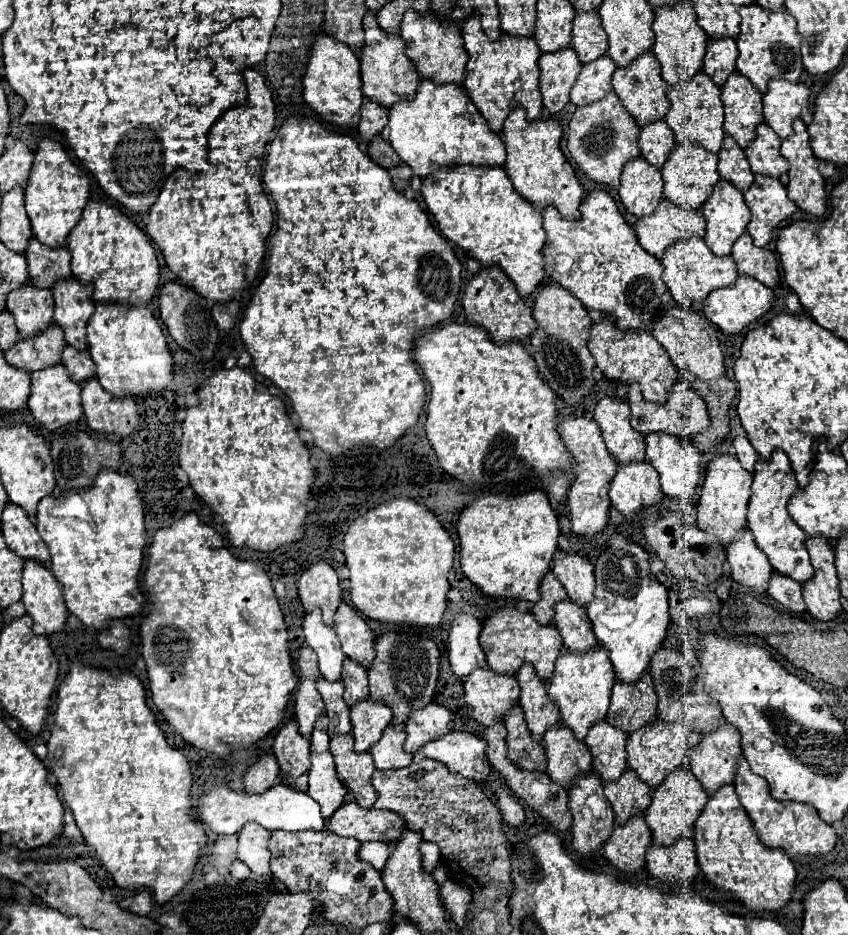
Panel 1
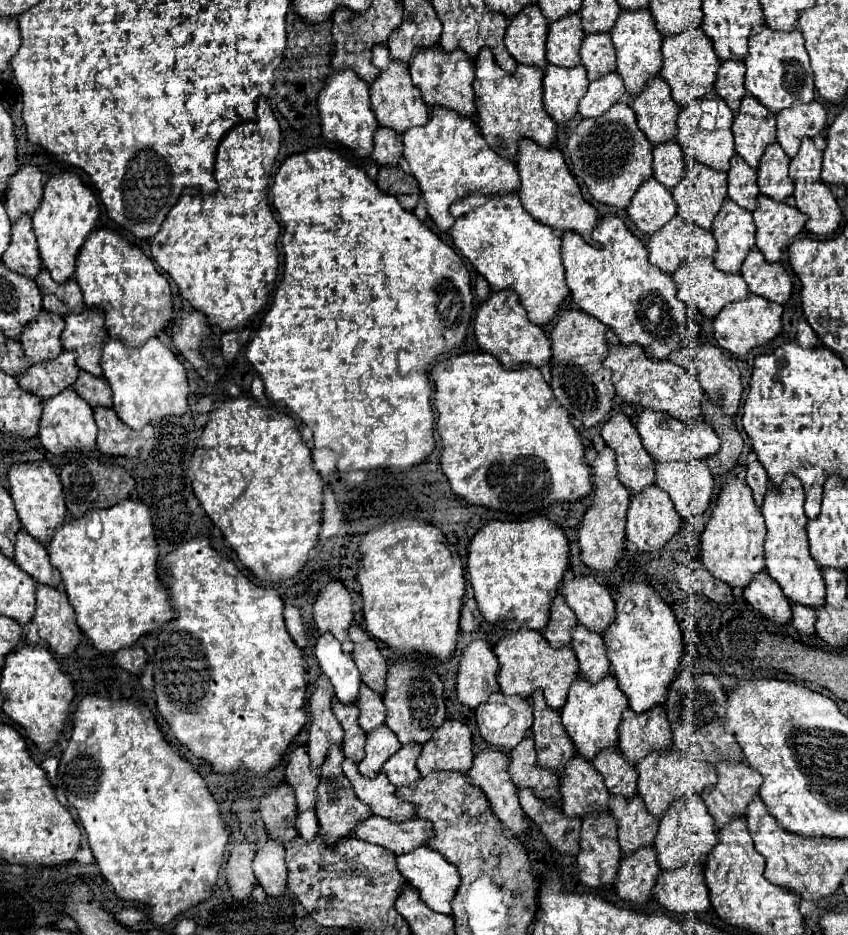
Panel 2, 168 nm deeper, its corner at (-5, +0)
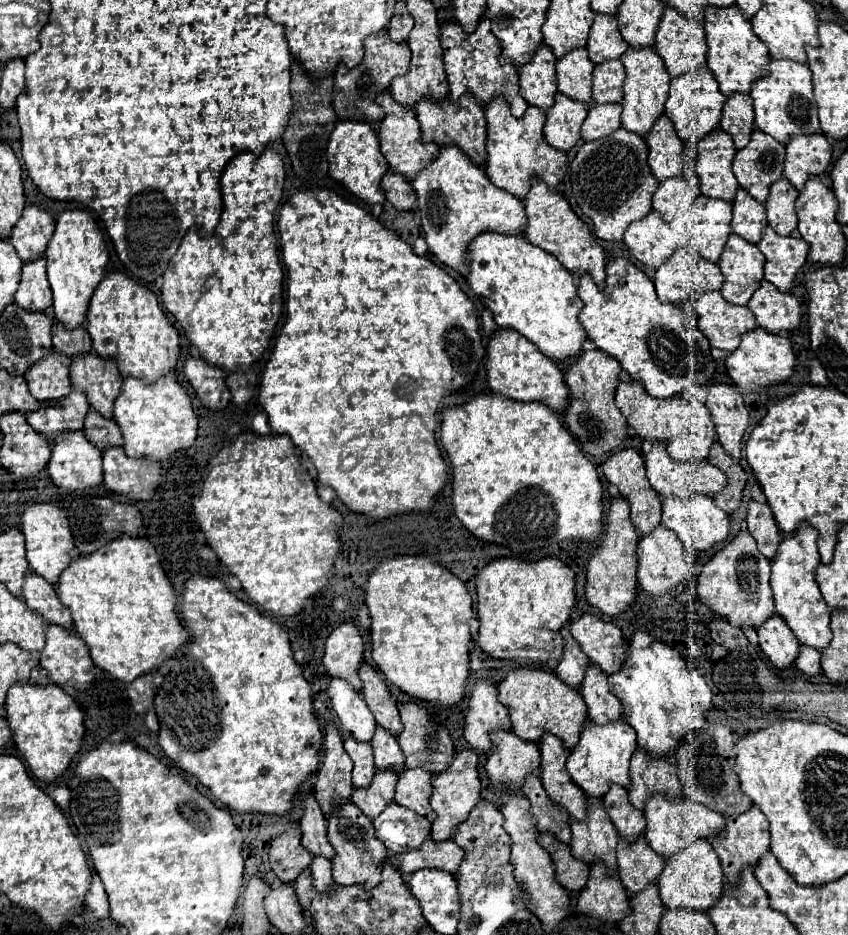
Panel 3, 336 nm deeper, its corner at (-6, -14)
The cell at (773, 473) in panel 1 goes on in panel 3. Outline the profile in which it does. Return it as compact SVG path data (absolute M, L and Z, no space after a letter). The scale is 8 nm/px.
M800 522L800 526L790 536L784 536L780 540L776 556L772 558L770 586L774 592L776 614L780 614L788 622L798 642L814 646L816 650L822 650L832 640L832 632L830 632L830 612L832 610L824 606L824 598L814 580L814 566L818 566L820 562L816 538L818 538L816 528L812 528L808 522Z

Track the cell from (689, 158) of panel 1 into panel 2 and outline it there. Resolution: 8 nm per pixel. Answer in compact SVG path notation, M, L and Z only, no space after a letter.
M695 162L685 168L683 180L671 194L677 202L677 214L685 222L709 230L723 200L727 198L727 174Z

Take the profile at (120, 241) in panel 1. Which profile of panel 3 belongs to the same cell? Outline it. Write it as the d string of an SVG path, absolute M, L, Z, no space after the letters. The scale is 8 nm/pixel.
M120 270L106 272L104 278L100 280L98 288L94 290L94 294L90 298L86 322L88 322L88 332L92 338L94 352L100 354L102 358L114 358L122 376L132 374L132 376L142 378L144 382L154 382L158 376L164 376L170 370L174 370L174 366L178 362L180 336L178 336L178 330L168 320L168 316L164 314L164 310L160 308L156 294L148 286L132 280L130 276L126 276Z

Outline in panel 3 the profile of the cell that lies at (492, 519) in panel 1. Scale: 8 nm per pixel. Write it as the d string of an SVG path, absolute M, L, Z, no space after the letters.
M548 556L548 558L542 558L538 562L528 562L528 560L522 560L522 558L492 558L490 562L486 562L486 566L478 572L476 576L476 590L478 590L478 620L480 620L480 636L478 636L478 644L480 648L490 654L492 658L504 658L504 660L522 660L526 664L546 664L548 660L560 660L560 654L562 654L562 648L564 648L564 642L562 642L562 636L558 634L560 632L560 624L568 622L570 620L570 612L576 604L576 598L574 598L574 570L568 568L562 560L554 558L554 556Z

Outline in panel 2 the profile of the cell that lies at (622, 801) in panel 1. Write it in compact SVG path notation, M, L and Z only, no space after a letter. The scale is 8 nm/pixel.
M613 796L609 804L611 814L615 816L619 826L617 840L625 856L637 852L643 846L653 844L659 820L647 812L641 796L635 796L631 800L625 800L623 796Z

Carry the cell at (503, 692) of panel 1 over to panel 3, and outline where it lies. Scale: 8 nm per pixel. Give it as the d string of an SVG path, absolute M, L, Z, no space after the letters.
M492 730L492 752L488 752L486 772L498 786L518 790L530 772L540 768L538 744L516 736L512 730Z

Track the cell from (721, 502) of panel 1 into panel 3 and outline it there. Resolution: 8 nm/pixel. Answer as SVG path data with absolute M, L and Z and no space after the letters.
M740 530L732 540L728 540L716 554L702 566L698 576L700 600L718 616L726 618L734 626L750 624L760 626L774 614L772 590L768 584L770 560L760 554L754 536L748 530Z

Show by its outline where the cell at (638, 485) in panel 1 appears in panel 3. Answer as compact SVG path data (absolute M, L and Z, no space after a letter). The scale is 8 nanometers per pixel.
M664 524L656 526L650 534L642 536L638 540L636 556L638 556L638 580L640 580L640 586L648 594L652 594L652 596L666 594L670 588L676 586L676 582L684 580L690 574L692 562L686 560L686 548L684 548L684 544Z

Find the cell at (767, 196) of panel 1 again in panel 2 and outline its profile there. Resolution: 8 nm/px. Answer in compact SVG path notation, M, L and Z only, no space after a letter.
M759 196L759 208L753 212L757 226L757 248L767 262L779 262L783 250L805 228L807 216L785 202L773 202Z

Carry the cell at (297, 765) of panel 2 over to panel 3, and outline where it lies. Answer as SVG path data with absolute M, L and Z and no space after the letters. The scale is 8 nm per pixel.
M308 792L304 796L304 814L300 820L302 828L302 846L312 854L324 854L332 858L332 846L326 840L326 816L322 814L314 794Z

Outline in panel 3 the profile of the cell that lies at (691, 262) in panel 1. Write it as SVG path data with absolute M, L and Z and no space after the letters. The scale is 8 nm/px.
M712 290L712 292L706 292L706 294L700 292L692 300L688 300L686 306L694 308L698 312L698 326L700 326L702 334L710 340L710 344L716 346L716 348L728 350L728 352L734 350L734 346L740 342L740 338L738 338L740 334L756 328L756 318L750 312L750 308L724 300L724 296L718 290Z

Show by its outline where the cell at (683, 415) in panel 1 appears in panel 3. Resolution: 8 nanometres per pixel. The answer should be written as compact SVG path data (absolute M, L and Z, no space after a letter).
M652 442L650 450L644 452L644 462L646 462L646 472L648 472L648 480L652 484L652 488L660 494L660 496L692 496L692 494L708 494L712 496L716 490L724 488L726 476L720 468L712 466L708 460L700 460L700 462L676 462L670 458L668 446L664 442Z

